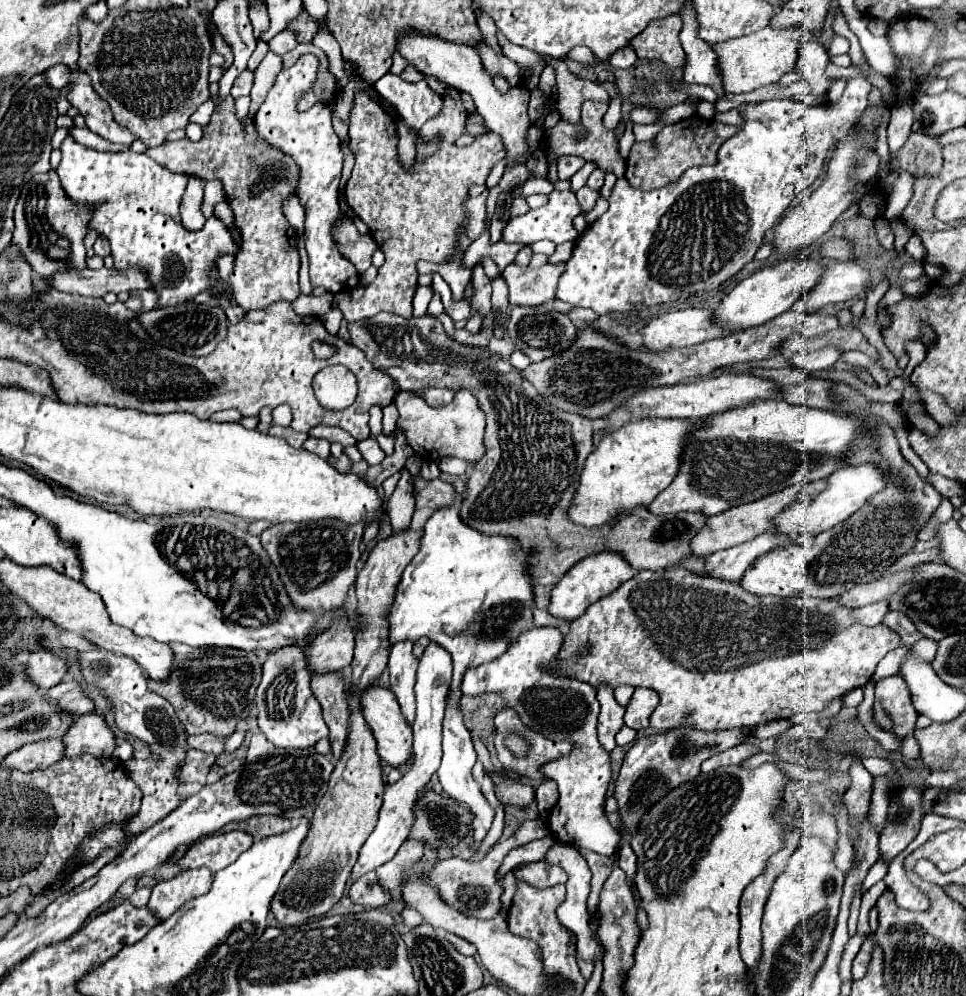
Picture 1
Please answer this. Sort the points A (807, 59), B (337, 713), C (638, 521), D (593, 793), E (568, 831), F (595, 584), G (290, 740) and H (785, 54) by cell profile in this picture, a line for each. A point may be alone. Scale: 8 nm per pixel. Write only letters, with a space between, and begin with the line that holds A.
A
B
C
D E
F
G
H

